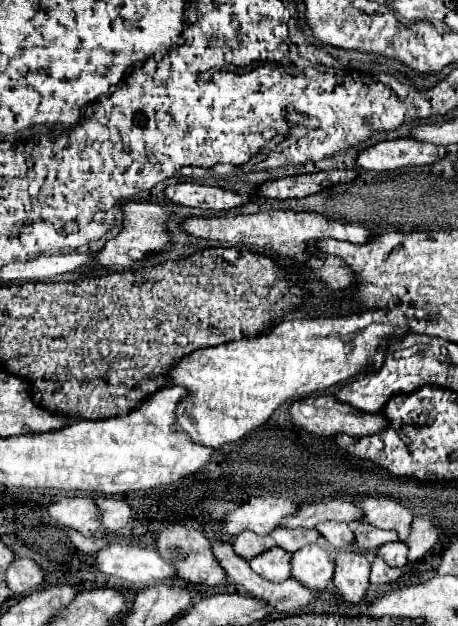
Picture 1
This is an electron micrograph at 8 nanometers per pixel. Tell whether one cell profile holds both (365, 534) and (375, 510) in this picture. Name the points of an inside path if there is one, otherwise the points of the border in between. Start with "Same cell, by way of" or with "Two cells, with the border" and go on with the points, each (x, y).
Two cells, with the border (359, 520), (363, 521), (365, 524), (373, 525), (378, 529), (392, 530), (393, 532), (396, 532), (398, 534), (399, 540)

